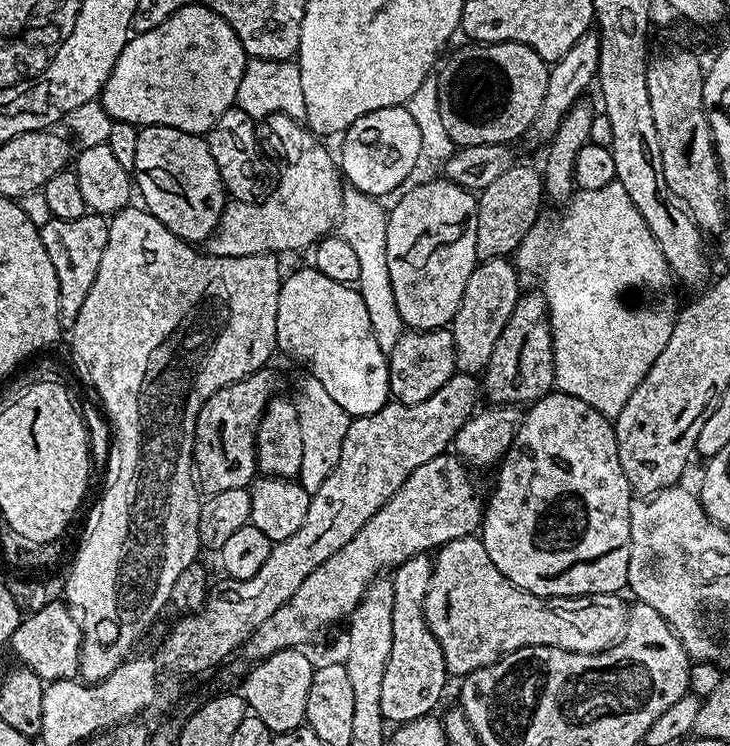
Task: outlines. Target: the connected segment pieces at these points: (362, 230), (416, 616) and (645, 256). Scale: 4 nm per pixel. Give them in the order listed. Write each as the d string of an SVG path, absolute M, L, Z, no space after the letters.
M351 186L344 189L344 201L342 202L342 214L338 221L338 234L354 249L354 255L358 257L358 274L360 282L358 291L362 302L366 302L366 311L370 314L370 327L374 329L374 339L384 353L394 350L394 342L406 331L406 325L398 314L398 302L394 302L394 288L390 286L390 266L386 266L386 226L388 225L388 212L383 208L381 201L375 196L368 196Z
M428 554L411 556L394 569L391 581L394 588L393 649L382 681L382 714L385 721L399 726L433 715L436 703L444 692L444 683L450 680L446 662L442 658L442 646L430 634L426 626L424 603L426 590L430 590L433 557Z
M613 182L602 186L602 190L577 191L572 199L567 201L565 208L568 209L560 217L544 214L534 222L534 226L530 226L530 234L526 234L526 238L522 238L522 242L516 247L514 263L516 271L520 273L521 277L528 279L529 276L530 279L540 283L537 284L538 290L548 304L548 321L552 327L552 341L554 342L555 387L574 398L582 398L582 402L586 402L586 406L594 406L594 410L598 410L604 416L614 418L618 414L622 414L622 406L626 406L630 394L634 394L634 390L638 390L638 382L642 382L642 378L646 378L650 366L654 366L654 358L658 358L658 354L662 354L666 342L670 342L670 334L674 334L674 322L678 311L678 303L676 304L678 284L658 242L650 232L649 226L621 184Z

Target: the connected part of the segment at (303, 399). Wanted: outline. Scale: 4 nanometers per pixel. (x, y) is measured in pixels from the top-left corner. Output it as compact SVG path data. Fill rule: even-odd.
M305 375L303 379L298 390L298 398L295 397L294 400L302 433L301 469L297 479L304 490L314 494L338 464L342 441L352 418L342 410L342 406L334 402L330 394L327 394L322 382L309 375Z

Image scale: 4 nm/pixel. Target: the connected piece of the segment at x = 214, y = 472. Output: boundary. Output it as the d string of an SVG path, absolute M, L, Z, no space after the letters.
M268 366L259 368L254 374L227 384L202 406L196 419L192 463L199 487L205 493L248 488L257 479L256 431L268 401L277 391L276 376L270 369Z

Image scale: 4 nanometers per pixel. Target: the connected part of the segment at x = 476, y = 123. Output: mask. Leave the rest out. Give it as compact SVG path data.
M479 42L465 43L465 48L460 48L448 61L441 63L436 76L438 86L438 109L442 116L443 125L450 134L450 138L456 146L465 148L466 146L486 146L487 144L507 144L511 145L512 140L516 140L527 133L528 127L534 122L538 110L542 106L542 98L546 98L546 82L548 81L549 65L530 46L519 44L518 42L498 42L497 44L481 44Z

